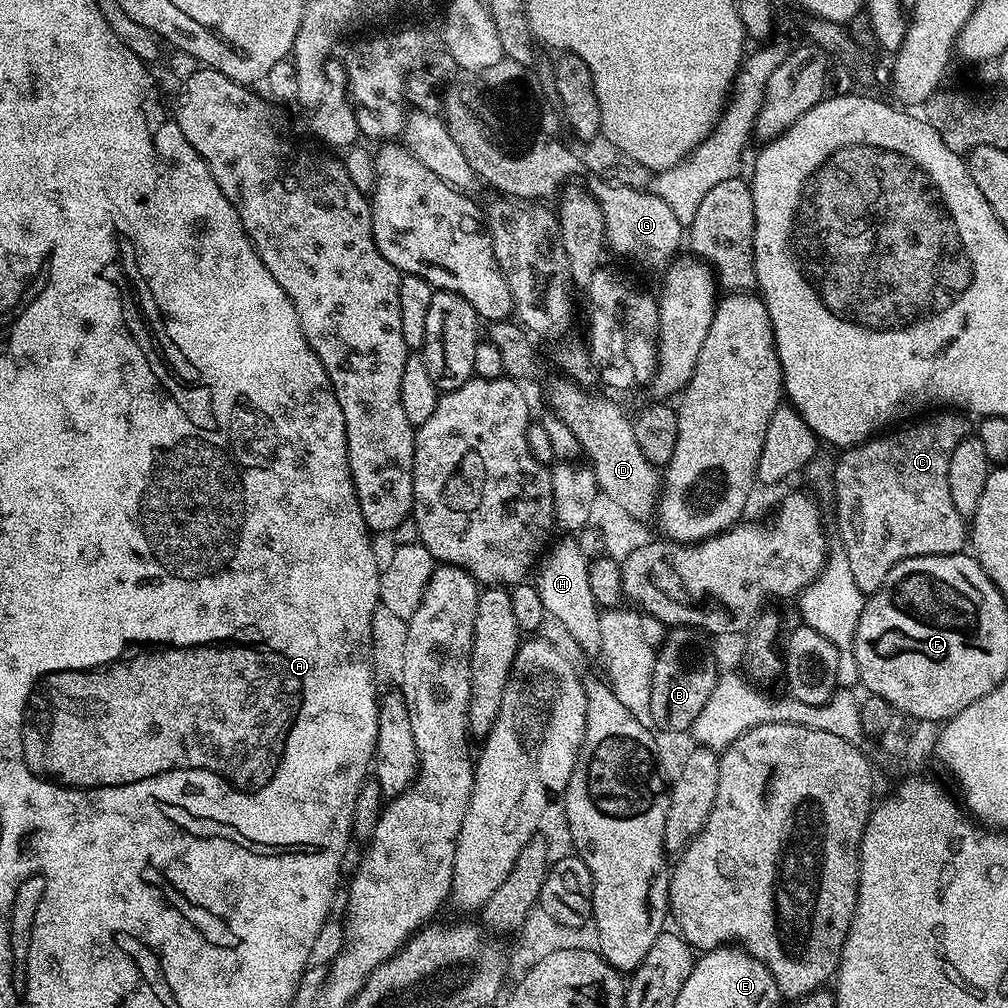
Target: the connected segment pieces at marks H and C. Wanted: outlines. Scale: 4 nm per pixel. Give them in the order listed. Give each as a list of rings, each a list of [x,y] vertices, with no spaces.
[[[564,536],[564,539],[553,541],[545,552],[541,555],[534,572],[534,583],[540,599],[542,600],[545,613],[556,621],[559,625],[563,626],[566,633],[568,633],[571,641],[575,642],[588,654],[597,655],[600,651],[600,607],[594,598],[590,589],[589,582],[589,559],[580,550],[577,539],[570,536]]]
[[[948,410],[941,412],[944,412],[941,416],[932,416],[929,420],[918,421],[917,424],[905,423],[900,426],[905,426],[905,428],[897,427],[895,430],[877,434],[860,444],[854,445],[853,448],[843,449],[837,455],[840,457],[837,458],[836,469],[832,472],[832,484],[836,487],[836,528],[840,531],[839,543],[846,550],[846,558],[850,558],[850,570],[854,574],[854,582],[858,582],[858,590],[862,590],[866,594],[876,592],[882,586],[882,582],[886,582],[886,574],[890,574],[890,570],[894,570],[894,566],[906,558],[914,558],[915,556],[955,556],[965,551],[966,520],[965,517],[958,514],[958,510],[954,510],[954,506],[950,502],[948,467],[950,466],[950,454],[954,454],[954,446],[958,446],[958,442],[962,442],[969,436],[970,424],[968,428],[967,422],[964,421],[967,419],[963,415],[953,414]]]

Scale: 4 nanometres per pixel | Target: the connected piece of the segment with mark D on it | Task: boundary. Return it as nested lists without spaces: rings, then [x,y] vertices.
[[[559,378],[548,392],[551,411],[570,428],[580,443],[583,455],[596,476],[601,493],[614,498],[622,509],[634,519],[647,521],[655,513],[658,497],[662,491],[662,472],[642,454],[634,439],[632,420],[618,405],[606,397],[595,400],[591,391],[581,388],[567,378]]]

